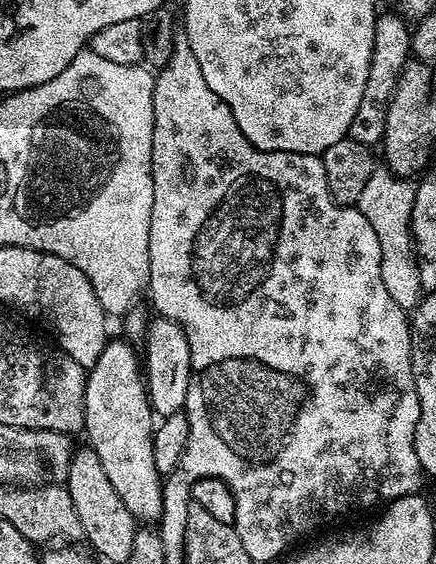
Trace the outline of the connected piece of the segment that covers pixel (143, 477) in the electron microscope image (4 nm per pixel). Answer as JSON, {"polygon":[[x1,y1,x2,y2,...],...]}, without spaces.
{"polygon":[[108,341,101,356,97,356,97,364,87,370,83,430,91,441,88,442,90,449,97,452,97,460,101,460,101,468,105,468,105,473,108,474,113,488,117,488,117,496,121,496,125,508,129,508,129,512,140,523,155,524,161,516,163,478,157,472,157,464,153,464,153,411,147,398,147,384,141,369,140,355,132,343,118,341]]}

